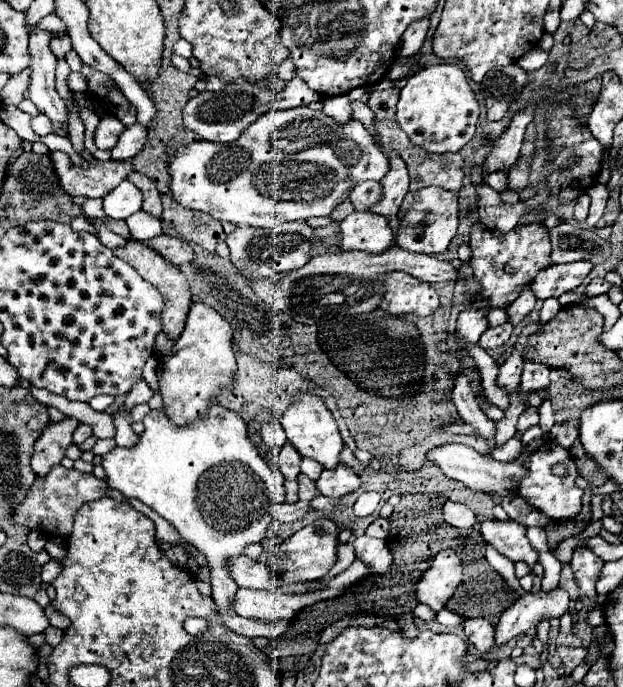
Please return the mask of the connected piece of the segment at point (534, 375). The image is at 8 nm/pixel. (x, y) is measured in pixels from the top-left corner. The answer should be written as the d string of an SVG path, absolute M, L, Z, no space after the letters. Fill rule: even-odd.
M525 360L523 376L521 376L521 388L523 392L535 392L549 386L549 372L551 368L545 364L533 364L531 360Z

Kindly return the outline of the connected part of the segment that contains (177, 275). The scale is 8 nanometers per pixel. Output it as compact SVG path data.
M135 238L125 240L125 244L123 244L123 246L117 246L113 252L115 252L115 256L119 256L121 260L129 262L147 282L151 282L155 288L159 288L159 292L163 294L163 300L165 300L163 330L169 334L169 338L177 338L177 336L183 332L185 318L187 318L187 312L189 312L189 306L191 306L189 284L187 284L185 276L181 274L181 270L179 270L177 266L169 264L163 256L157 256L157 252L153 252L153 248L145 246L143 242L139 242L139 240L135 240Z

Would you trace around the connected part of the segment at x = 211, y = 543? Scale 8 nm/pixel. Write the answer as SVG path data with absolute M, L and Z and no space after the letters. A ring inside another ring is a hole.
M219 404L211 406L207 418L185 428L173 426L163 414L163 410L151 410L142 422L144 431L139 438L139 444L129 448L117 446L103 456L107 484L125 494L127 498L137 498L143 504L147 504L161 518L171 522L185 542L195 546L207 558L207 564L211 568L213 598L227 628L247 638L255 636L267 636L269 640L279 638L283 632L287 632L290 620L279 620L275 624L261 623L254 619L241 618L233 612L231 602L237 592L237 582L233 580L233 576L229 576L229 564L243 554L245 546L263 542L267 526L275 518L273 512L281 504L285 504L285 486L283 486L285 478L281 476L281 472L271 470L271 466L259 456L259 450L249 438L247 422L241 418L241 414L223 408Z

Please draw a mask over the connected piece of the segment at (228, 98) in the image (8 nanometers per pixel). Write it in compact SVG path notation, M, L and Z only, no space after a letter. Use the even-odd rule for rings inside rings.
M293 78L291 82L287 82L287 86L281 92L271 90L269 86L257 84L257 82L231 82L227 84L223 90L219 92L201 92L199 96L191 98L183 110L183 120L185 126L193 132L197 132L203 140L209 142L233 142L235 138L239 138L239 134L251 124L255 122L261 114L269 112L269 110L287 110L287 108L297 108L297 106L309 106L311 102L319 102L323 100L317 92L309 90L305 82L301 82L299 78Z

